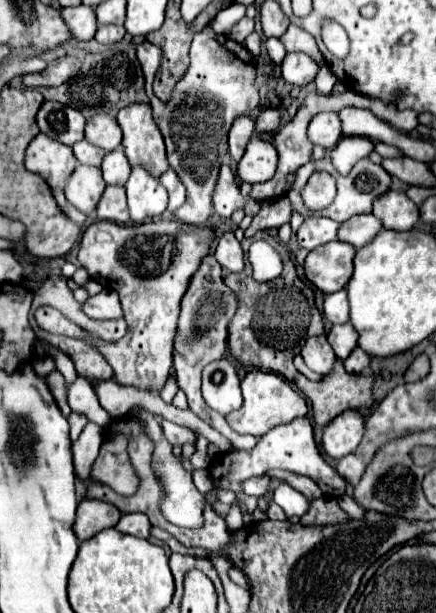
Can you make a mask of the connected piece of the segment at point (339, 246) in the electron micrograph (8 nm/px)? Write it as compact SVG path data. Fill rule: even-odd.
M339 240L311 250L305 258L307 280L313 282L325 294L341 290L353 274L355 252L355 246Z

